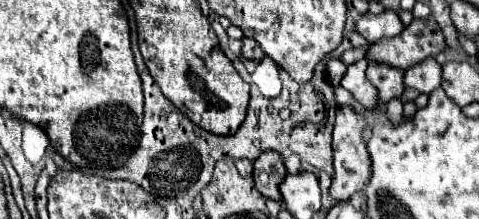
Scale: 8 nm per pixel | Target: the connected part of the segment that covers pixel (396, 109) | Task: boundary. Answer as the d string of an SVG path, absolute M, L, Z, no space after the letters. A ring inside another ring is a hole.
M393 98L387 102L387 114L393 126L399 126L399 122L403 122L403 104L399 98Z

